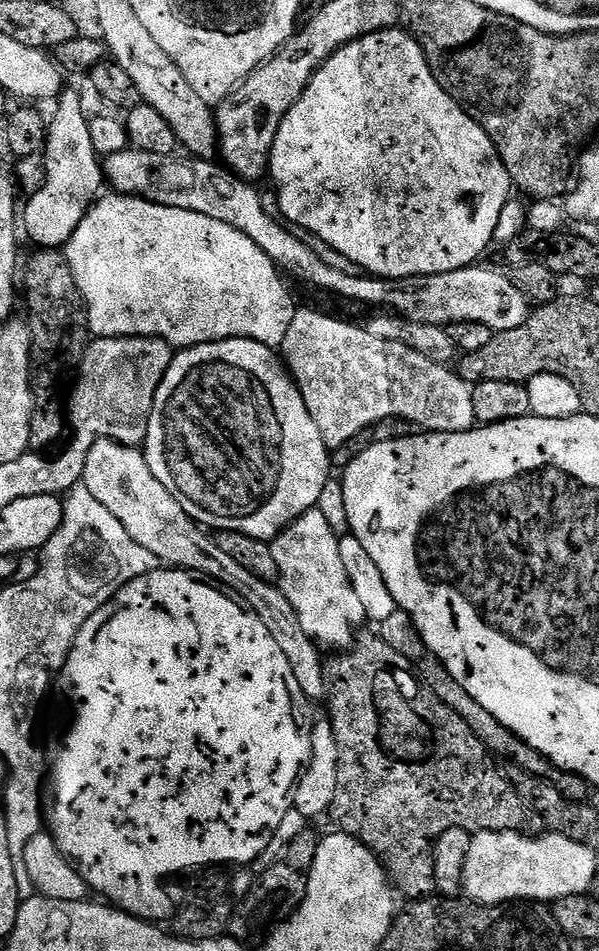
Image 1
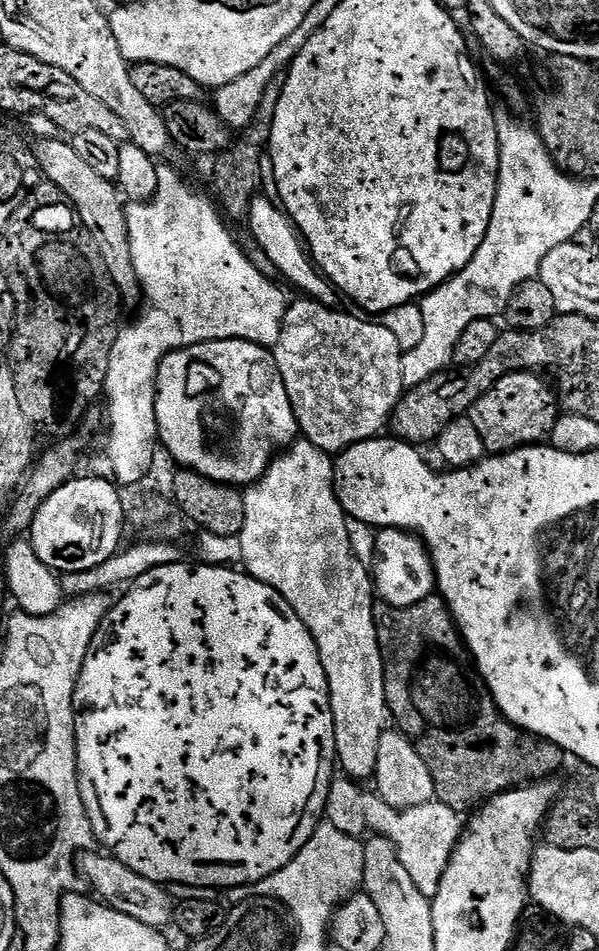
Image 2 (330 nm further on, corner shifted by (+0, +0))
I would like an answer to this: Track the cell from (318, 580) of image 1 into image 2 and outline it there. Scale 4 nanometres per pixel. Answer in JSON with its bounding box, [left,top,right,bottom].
[239,439,390,782]

